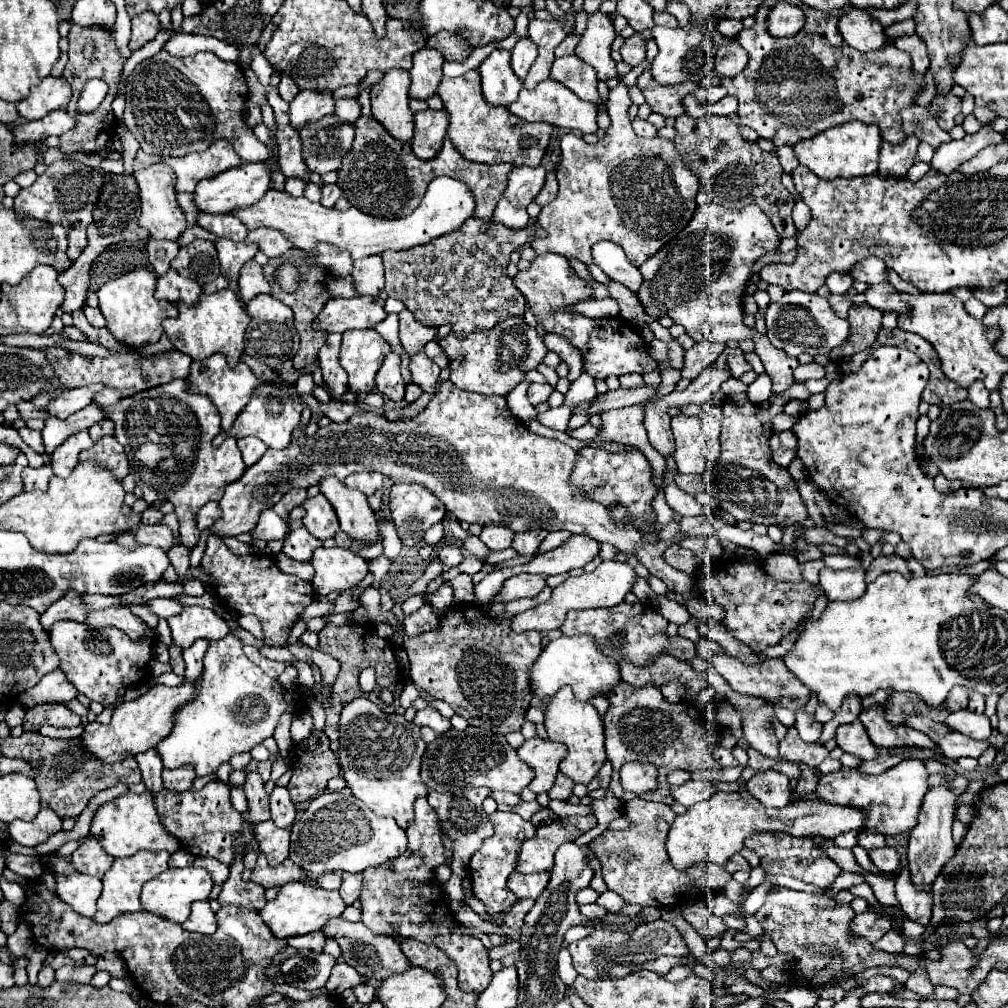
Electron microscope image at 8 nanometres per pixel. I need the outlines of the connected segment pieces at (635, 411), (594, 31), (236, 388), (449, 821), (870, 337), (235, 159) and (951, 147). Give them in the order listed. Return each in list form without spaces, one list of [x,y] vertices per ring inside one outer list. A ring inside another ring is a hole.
[[[636,404],[634,407],[622,407],[616,411],[606,411],[600,415],[602,417],[602,427],[600,435],[592,443],[574,443],[576,451],[582,449],[584,445],[594,445],[594,443],[622,443],[622,445],[634,445],[640,449],[654,475],[662,477],[666,471],[666,459],[658,451],[652,449],[650,441],[646,439],[646,429],[644,429],[644,404]]]
[[[600,11],[588,15],[588,27],[576,47],[576,57],[598,71],[598,81],[618,77],[616,63],[610,57],[610,47],[616,39],[612,19]]]
[[[216,353],[204,361],[192,361],[192,369],[190,375],[186,379],[188,383],[188,391],[190,393],[198,393],[198,395],[206,395],[212,399],[212,403],[216,405],[220,417],[222,417],[222,431],[228,431],[234,423],[234,419],[242,413],[242,407],[246,407],[246,403],[252,397],[252,391],[262,385],[264,381],[260,381],[246,363],[238,363],[234,369],[226,365],[226,357],[222,353]]]
[[[482,787],[482,789],[464,789],[460,795],[450,795],[450,793],[430,793],[428,795],[428,803],[430,807],[438,813],[444,829],[446,829],[446,835],[450,837],[452,841],[452,875],[450,879],[445,883],[446,892],[451,900],[464,901],[470,908],[478,913],[484,919],[488,919],[498,925],[502,925],[501,919],[496,919],[492,915],[486,913],[484,904],[476,897],[466,897],[462,889],[462,878],[466,875],[466,867],[468,867],[468,861],[470,861],[470,855],[474,855],[474,851],[478,851],[478,847],[482,847],[482,839],[488,839],[490,835],[494,835],[494,827],[490,823],[490,817],[484,813],[482,809],[482,801],[490,797],[490,789]]]
[[[858,305],[850,309],[848,323],[850,323],[850,337],[846,343],[842,343],[830,353],[830,359],[834,361],[868,349],[876,341],[876,335],[880,331],[882,313],[870,305]]]
[[[226,139],[212,143],[212,147],[208,147],[202,153],[190,153],[182,159],[168,157],[164,161],[176,173],[176,179],[178,179],[176,191],[178,193],[194,193],[198,179],[200,181],[212,179],[214,175],[220,175],[222,171],[226,171],[230,167],[238,167],[238,163],[242,163],[242,159],[234,151],[232,143]]]
[[[980,127],[974,134],[967,134],[960,141],[948,141],[942,143],[942,147],[936,149],[934,159],[930,163],[930,167],[934,171],[940,171],[944,175],[950,175],[952,171],[956,171],[964,161],[972,159],[980,149],[988,147],[988,145],[996,145],[1002,143],[1004,137],[1000,133],[996,133],[992,127]]]

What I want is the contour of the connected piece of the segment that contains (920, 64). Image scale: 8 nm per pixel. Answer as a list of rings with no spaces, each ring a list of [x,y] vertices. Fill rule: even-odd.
[[[918,35],[894,39],[894,45],[910,55],[910,59],[912,59],[912,67],[914,67],[914,75],[926,75],[926,71],[928,71],[928,63],[930,63],[930,61],[928,61],[926,45],[922,43],[922,39],[918,39]]]

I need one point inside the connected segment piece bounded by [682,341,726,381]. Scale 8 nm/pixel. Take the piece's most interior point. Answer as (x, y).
(703, 354)

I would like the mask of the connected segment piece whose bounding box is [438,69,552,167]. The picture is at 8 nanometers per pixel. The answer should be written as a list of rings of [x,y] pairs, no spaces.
[[[476,69],[460,77],[444,77],[438,85],[438,95],[444,101],[444,109],[450,117],[448,137],[468,161],[488,165],[496,163],[528,165],[528,167],[540,165],[552,135],[552,125],[528,123],[520,117],[514,117],[506,107],[488,105],[482,97],[480,73]]]

